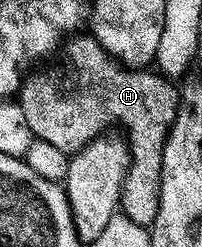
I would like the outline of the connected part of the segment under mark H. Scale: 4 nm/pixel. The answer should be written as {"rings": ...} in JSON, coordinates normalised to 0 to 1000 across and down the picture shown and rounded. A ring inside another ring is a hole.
{"rings":[[[391,142],[351,146],[342,162],[302,186],[297,219],[307,215],[307,251],[297,251],[292,263],[267,263],[252,279],[218,283],[213,296],[168,296],[153,312],[144,300],[144,308],[114,324],[109,352],[79,381],[79,421],[109,466],[109,502],[139,514],[153,559],[188,559],[213,567],[218,579],[248,579],[257,595],[277,595],[307,619],[332,628],[361,628],[386,615],[386,607],[406,603],[441,571],[500,543],[530,514],[594,514],[574,506],[609,506],[609,514],[629,522],[604,518],[619,526],[614,551],[639,575],[644,672],[629,684],[624,721],[609,725],[594,862],[599,874],[629,879],[673,911],[738,919],[762,907],[772,854],[782,850],[782,745],[802,733],[802,599],[822,575],[832,514],[861,490],[861,470],[881,445],[886,364],[876,356],[856,360],[856,352],[842,348],[856,340],[847,340],[827,316],[807,312],[797,291],[757,287],[762,296],[723,296],[743,287],[728,287],[718,275],[653,279],[589,263],[559,235],[525,227],[525,215],[495,190],[485,162],[455,142],[421,142],[426,150],[386,146]]]}

